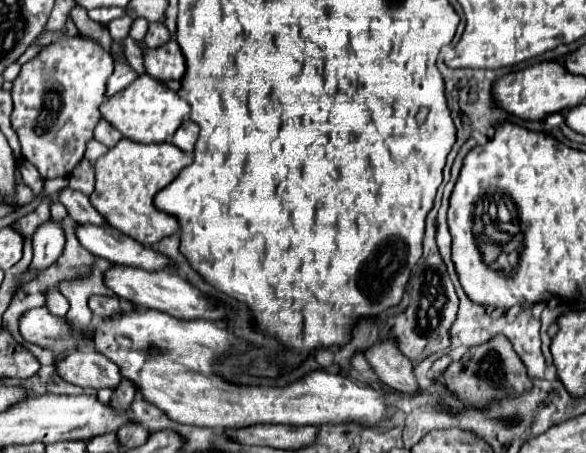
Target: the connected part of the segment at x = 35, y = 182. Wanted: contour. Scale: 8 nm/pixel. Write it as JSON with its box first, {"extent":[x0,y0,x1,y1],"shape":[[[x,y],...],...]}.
{"extent":[19,160,44,195],"shape":[[[24,160],[19,166],[23,182],[32,189],[35,195],[43,190],[44,180],[40,177],[37,169],[28,161]]]}

